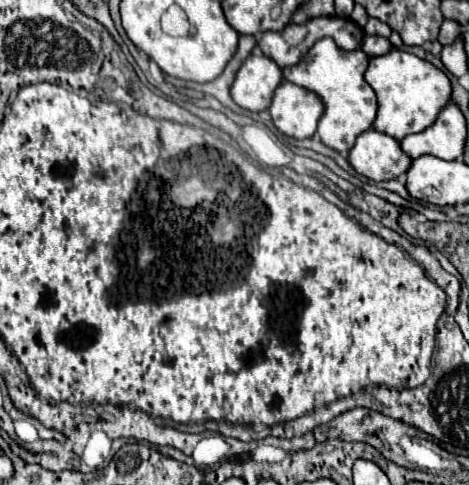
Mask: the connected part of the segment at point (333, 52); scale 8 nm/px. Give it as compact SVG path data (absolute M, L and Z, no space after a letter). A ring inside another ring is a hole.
M321 38L309 48L309 52L301 56L301 60L295 66L283 68L283 80L293 82L319 96L321 104L325 106L325 112L319 118L317 134L325 146L337 152L347 152L353 146L355 138L361 132L369 130L375 120L377 98L373 88L363 78L367 64L369 54L365 54L361 48L345 52L337 48L337 44L331 38Z

